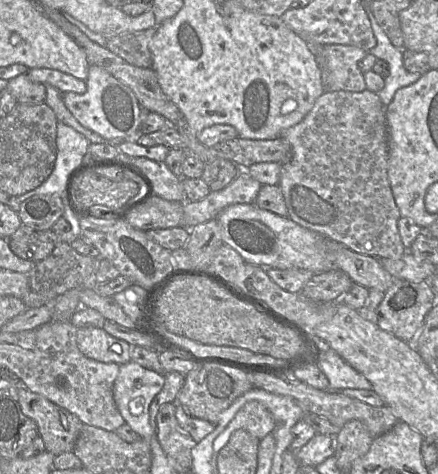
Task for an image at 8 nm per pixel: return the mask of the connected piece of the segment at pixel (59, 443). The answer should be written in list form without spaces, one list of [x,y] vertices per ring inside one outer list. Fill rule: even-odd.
[[[18,389],[18,403],[23,414],[37,424],[38,434],[44,442],[46,451],[57,456],[73,450],[84,425],[76,415],[29,389]]]

